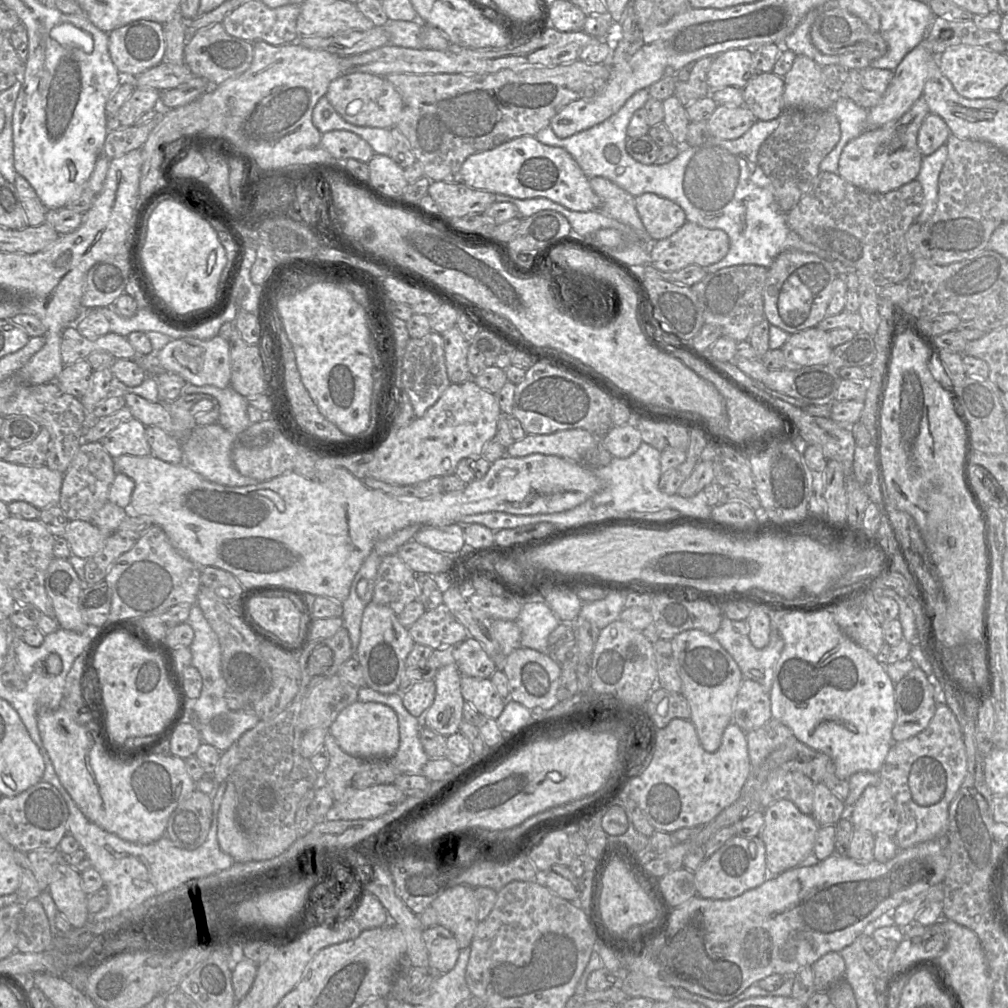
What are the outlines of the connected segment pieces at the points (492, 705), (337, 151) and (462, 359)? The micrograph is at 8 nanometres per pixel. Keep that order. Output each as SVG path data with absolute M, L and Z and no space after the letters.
M462 676L461 692L466 702L488 718L497 719L506 705L490 679Z
M335 130L321 135L323 147L337 160L358 160L368 163L375 154L362 138L348 131Z
M454 326L441 333L444 341L445 364L451 383L463 383L471 378L467 365L469 342Z

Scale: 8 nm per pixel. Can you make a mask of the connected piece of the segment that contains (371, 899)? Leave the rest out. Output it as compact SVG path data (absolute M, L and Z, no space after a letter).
M363 891L349 917L353 918L362 930L385 925L396 926L378 898L368 891Z

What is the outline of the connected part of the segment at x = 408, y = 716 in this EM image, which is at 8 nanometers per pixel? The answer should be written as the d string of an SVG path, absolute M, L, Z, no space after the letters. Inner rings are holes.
M364 686L358 690L358 700L378 702L391 707L397 714L400 734L400 745L393 758L394 765L403 774L420 774L430 759L425 752L419 735L421 719L413 716L404 706L402 693L385 694Z

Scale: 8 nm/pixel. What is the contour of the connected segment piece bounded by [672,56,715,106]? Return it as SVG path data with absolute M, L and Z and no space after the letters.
M708 56L691 62L693 69L690 72L689 78L685 81L678 79L678 74L682 69L679 69L672 76L675 82L674 96L678 98L683 106L710 96L712 89L707 83L707 72L713 57L715 56Z

